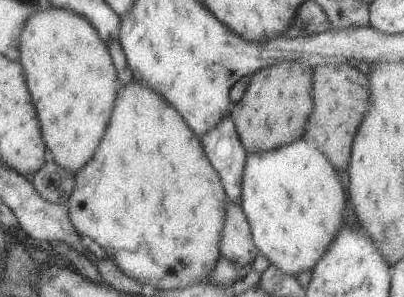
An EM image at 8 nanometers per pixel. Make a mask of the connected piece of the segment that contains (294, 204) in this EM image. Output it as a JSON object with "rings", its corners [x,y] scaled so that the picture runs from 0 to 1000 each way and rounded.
{"rings":[[[752,465],[698,488],[678,508],[611,515],[599,589],[597,694],[621,758],[624,805],[636,838],[698,919],[738,929],[752,912],[772,912],[851,764],[856,650],[837,586],[822,545],[787,502],[787,488],[762,481]]]}

